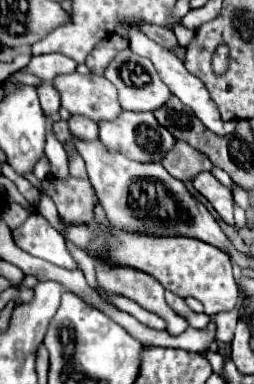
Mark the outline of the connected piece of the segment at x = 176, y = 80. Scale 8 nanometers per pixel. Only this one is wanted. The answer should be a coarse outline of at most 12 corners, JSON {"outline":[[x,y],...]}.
{"outline":[[131,29],[131,49],[153,61],[161,81],[225,137],[223,121],[201,79],[171,49]]}

